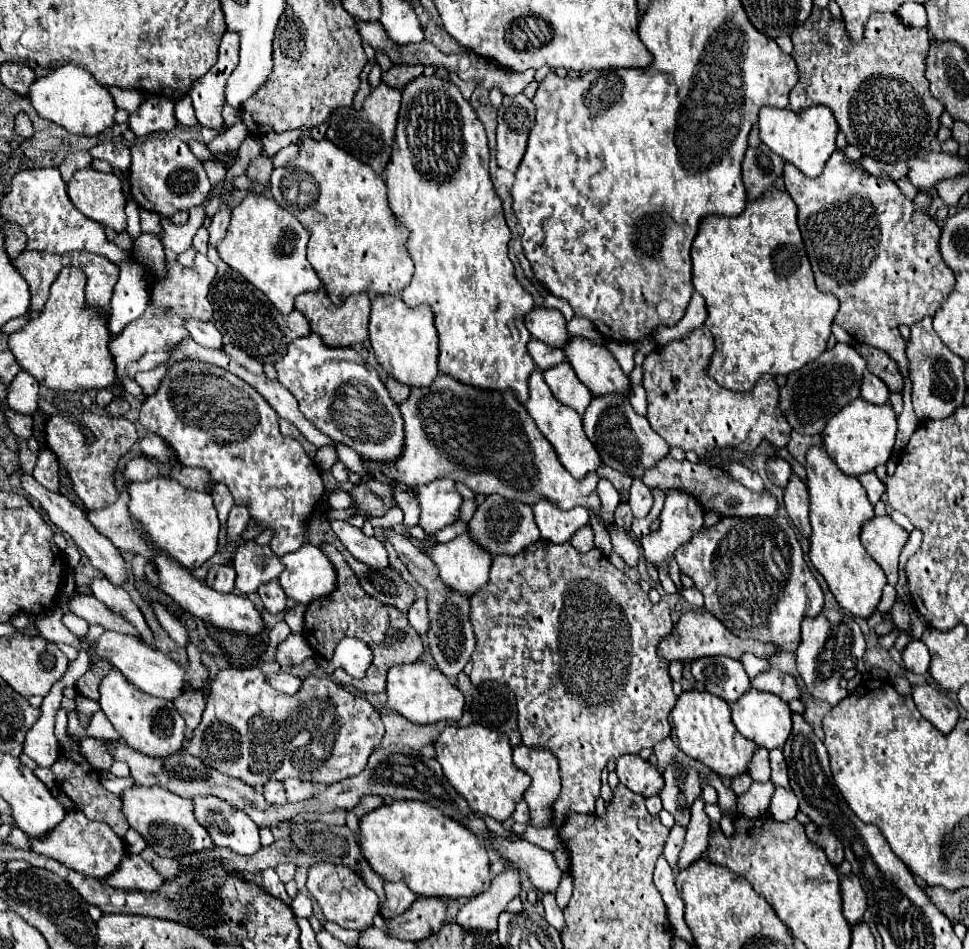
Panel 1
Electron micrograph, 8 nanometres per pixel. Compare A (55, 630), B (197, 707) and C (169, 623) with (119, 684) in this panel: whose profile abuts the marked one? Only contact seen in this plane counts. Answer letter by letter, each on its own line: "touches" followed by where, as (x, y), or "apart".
A: apart
B: touches (181, 716)
C: apart

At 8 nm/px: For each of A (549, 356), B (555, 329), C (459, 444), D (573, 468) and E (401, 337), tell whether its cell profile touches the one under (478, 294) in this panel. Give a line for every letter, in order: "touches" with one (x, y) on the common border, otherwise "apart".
A: touches (529, 353)
B: touches (524, 322)
C: touches (482, 388)
D: touches (528, 386)
E: touches (434, 326)

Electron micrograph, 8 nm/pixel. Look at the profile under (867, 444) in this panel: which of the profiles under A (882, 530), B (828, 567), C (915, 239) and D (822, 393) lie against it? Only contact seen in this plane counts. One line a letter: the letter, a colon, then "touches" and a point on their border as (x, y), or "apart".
A: apart
B: touches (836, 464)
C: touches (895, 433)
D: touches (838, 412)

